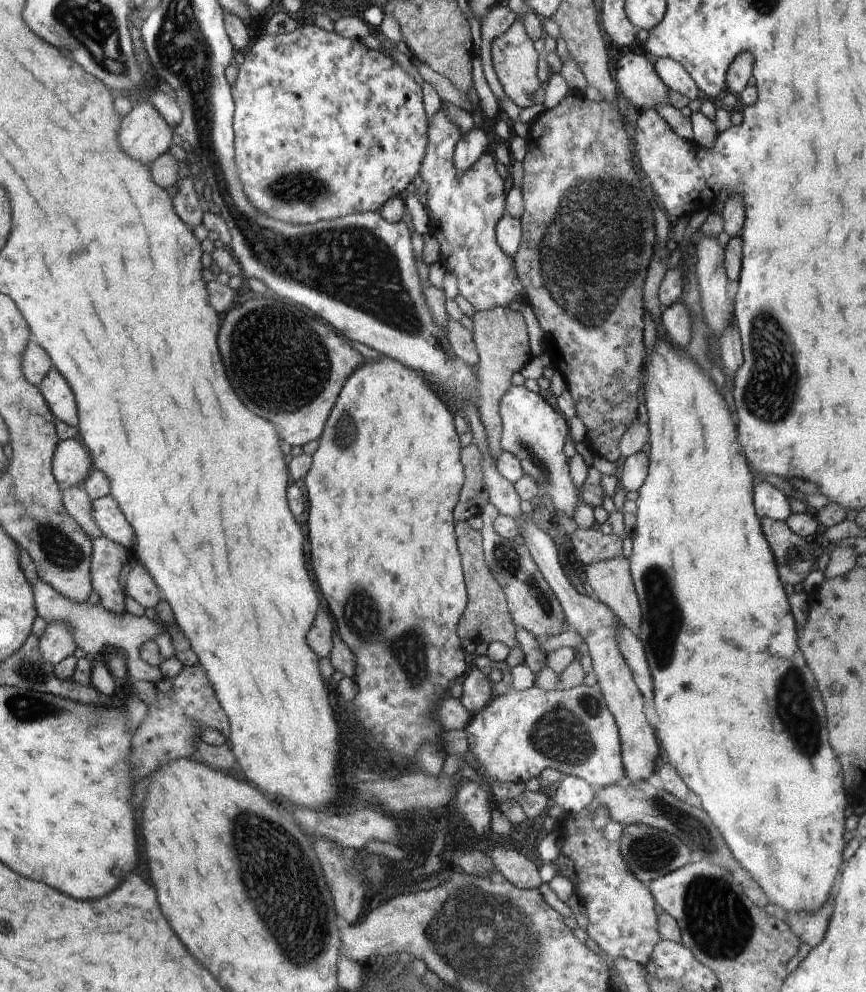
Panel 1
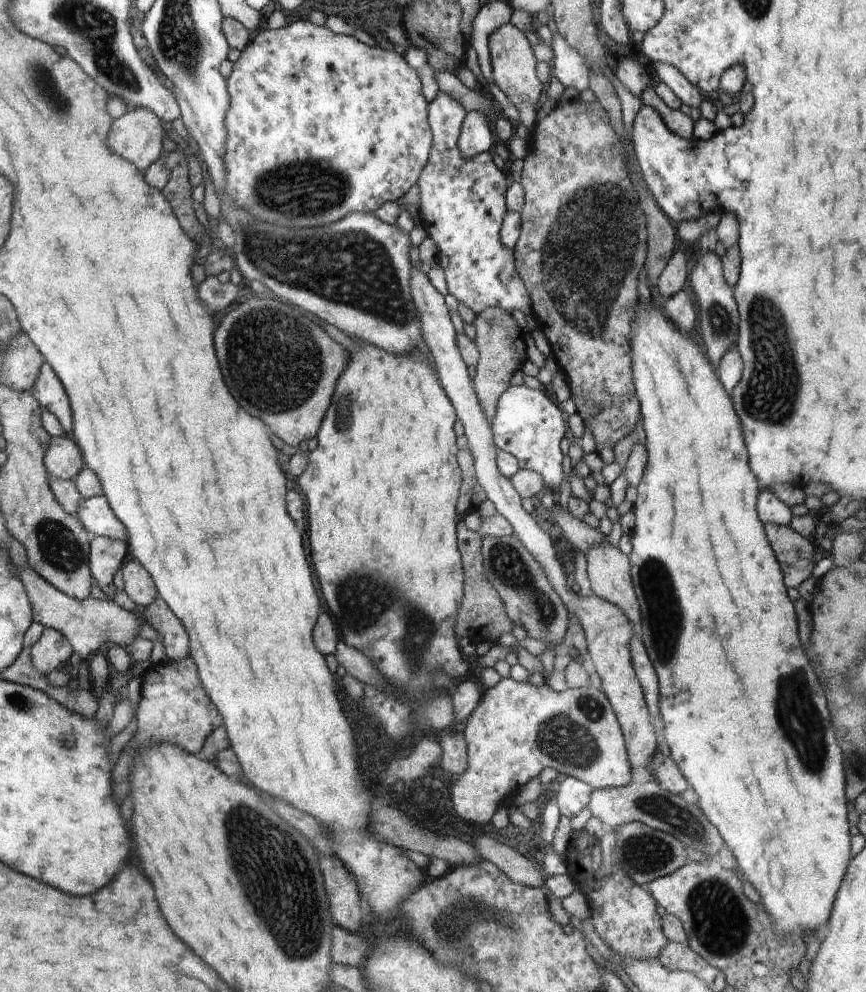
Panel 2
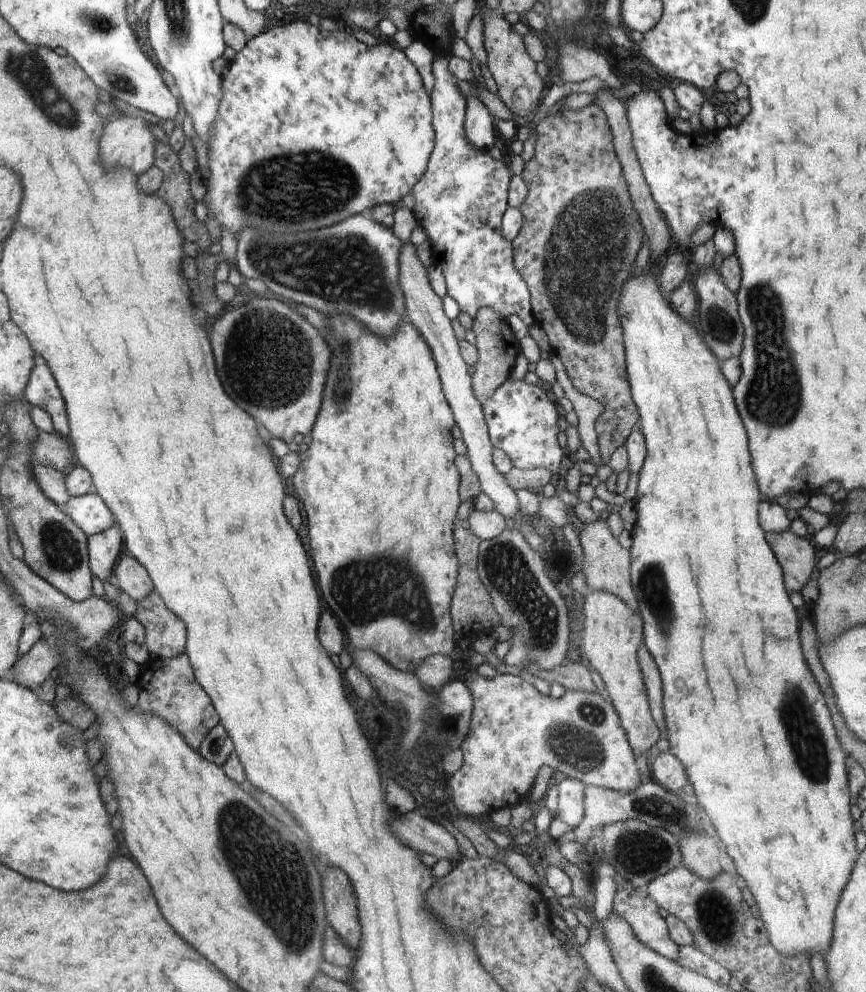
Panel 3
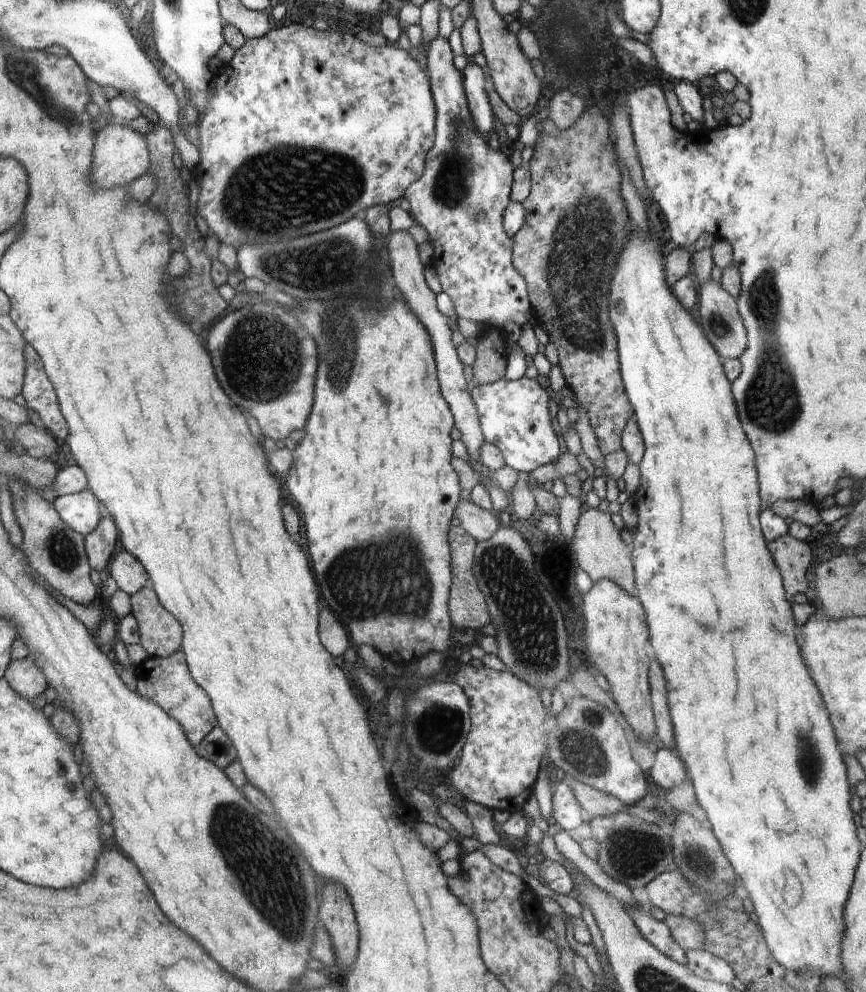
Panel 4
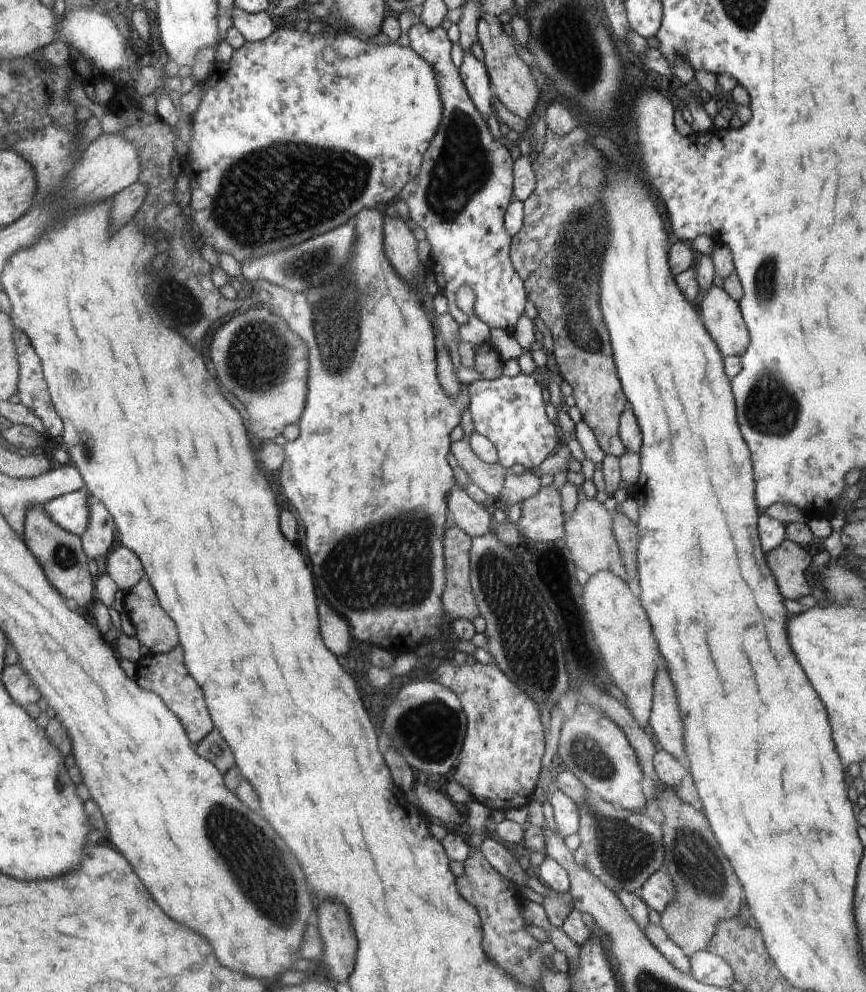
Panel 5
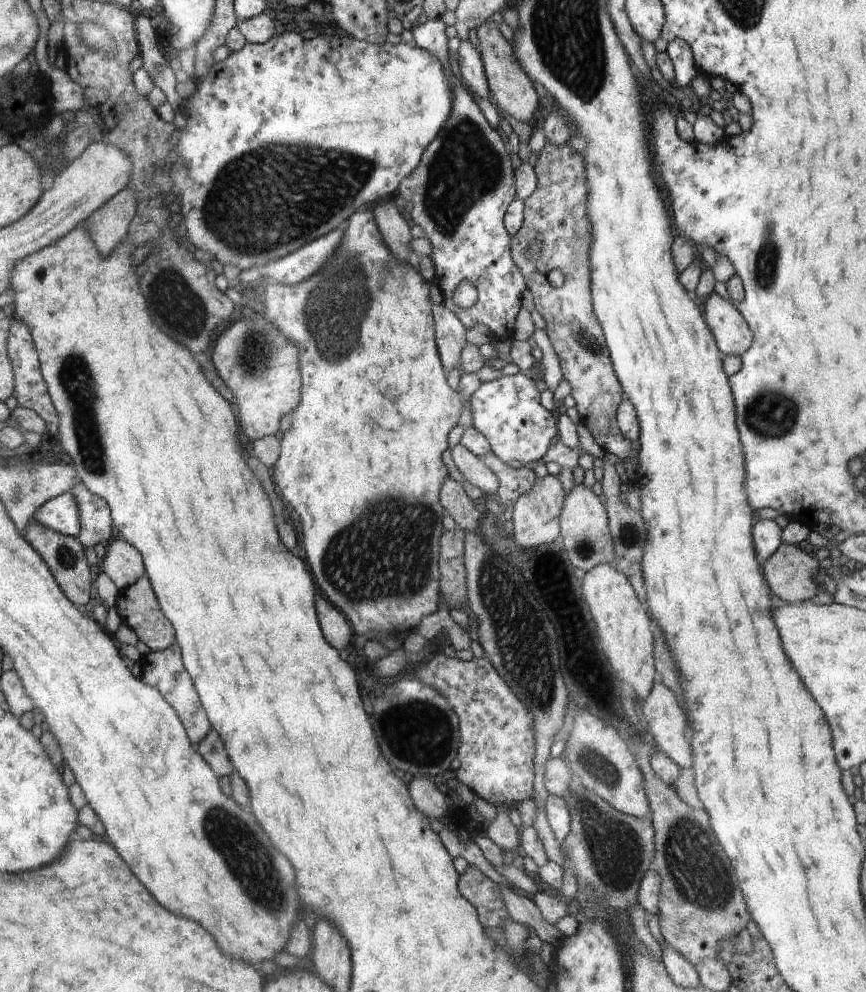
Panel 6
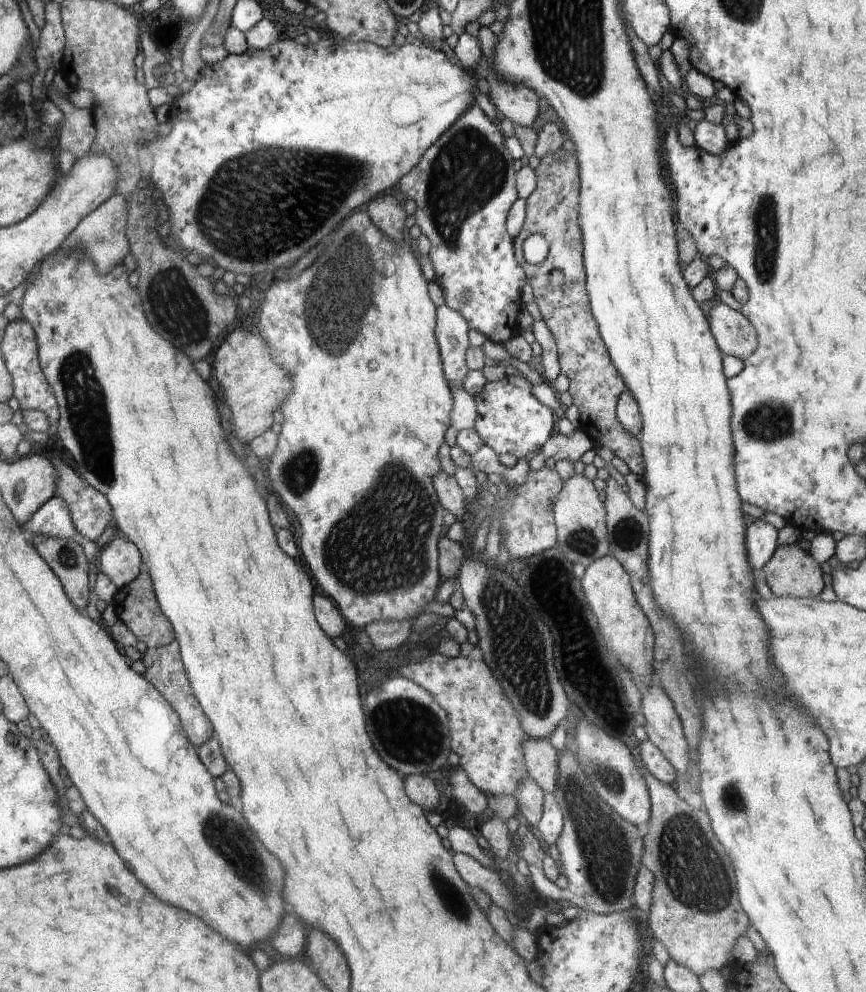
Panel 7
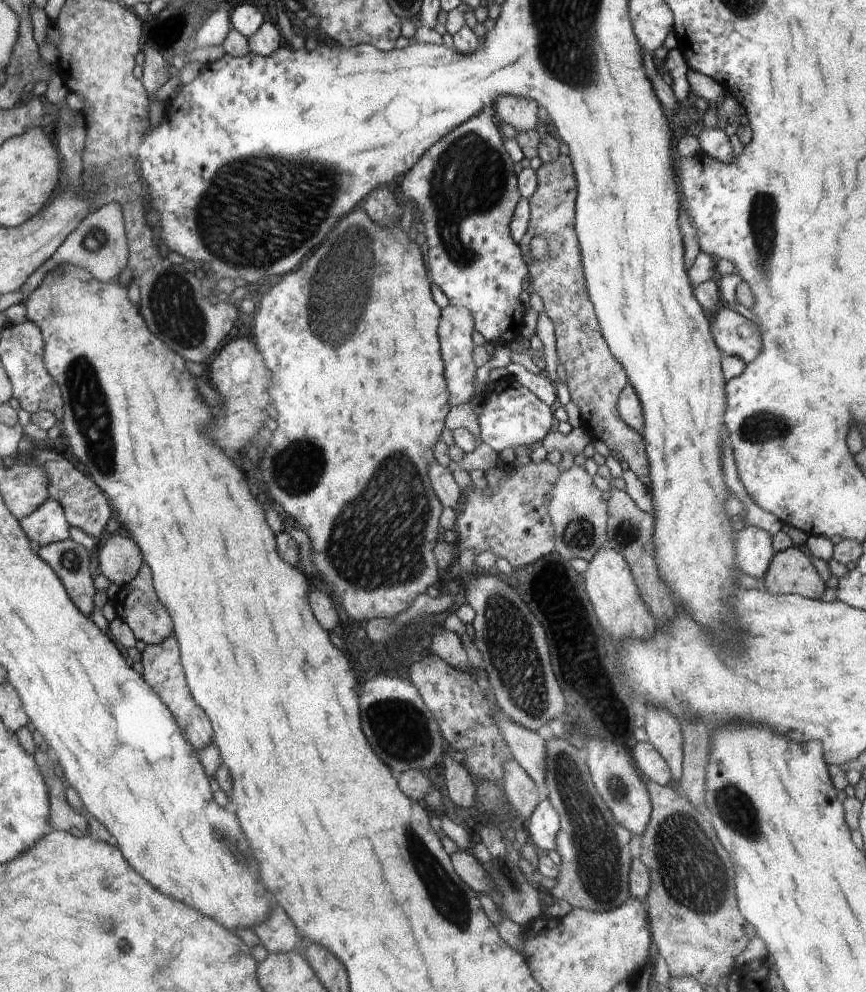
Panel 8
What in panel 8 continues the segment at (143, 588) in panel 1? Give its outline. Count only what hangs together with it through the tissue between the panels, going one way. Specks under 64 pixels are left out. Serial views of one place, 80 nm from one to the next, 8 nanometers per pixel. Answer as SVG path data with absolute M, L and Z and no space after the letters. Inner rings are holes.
M117 531L104 537L101 543L98 573L120 587L136 578L143 563L136 541L124 531Z

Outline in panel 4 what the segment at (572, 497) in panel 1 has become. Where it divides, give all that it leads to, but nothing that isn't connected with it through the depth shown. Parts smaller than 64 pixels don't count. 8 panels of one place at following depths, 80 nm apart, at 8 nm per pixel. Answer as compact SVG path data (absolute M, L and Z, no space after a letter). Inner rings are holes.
M524 376L512 381L502 377L492 384L475 386L470 390L470 396L478 411L484 441L500 449L510 468L531 473L539 466L555 463L564 452L552 429L549 396L536 379Z

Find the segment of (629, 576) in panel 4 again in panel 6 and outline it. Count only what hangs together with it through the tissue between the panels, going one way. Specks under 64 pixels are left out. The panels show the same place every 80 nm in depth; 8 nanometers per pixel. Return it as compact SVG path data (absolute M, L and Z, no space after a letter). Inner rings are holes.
M583 483L574 484L574 488L564 496L558 520L560 520L560 537L556 550L567 556L572 566L589 572L602 562L615 565L616 556L608 528L608 514L592 488L586 487Z

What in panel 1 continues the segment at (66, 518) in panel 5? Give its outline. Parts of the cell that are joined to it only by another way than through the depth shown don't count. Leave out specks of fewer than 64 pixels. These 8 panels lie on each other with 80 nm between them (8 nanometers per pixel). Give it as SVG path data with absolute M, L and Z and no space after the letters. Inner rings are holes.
M112 495L92 501L93 517L97 527L112 542L130 548L135 543L135 534L124 513Z

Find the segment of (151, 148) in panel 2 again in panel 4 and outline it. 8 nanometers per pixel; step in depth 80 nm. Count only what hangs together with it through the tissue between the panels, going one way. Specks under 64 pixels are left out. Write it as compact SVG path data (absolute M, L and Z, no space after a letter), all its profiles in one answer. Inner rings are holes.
M109 122L95 136L94 145L94 182L98 182L98 186L102 188L110 188L120 185L128 185L134 179L144 176L149 172L150 157L147 142L143 132L138 132L128 125L122 123Z

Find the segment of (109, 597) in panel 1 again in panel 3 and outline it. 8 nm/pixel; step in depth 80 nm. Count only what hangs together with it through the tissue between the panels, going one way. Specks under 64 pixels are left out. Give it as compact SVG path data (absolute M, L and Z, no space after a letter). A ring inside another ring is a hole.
M114 523L108 530L87 538L89 552L89 567L93 576L104 582L109 582L120 552L122 552L123 530Z

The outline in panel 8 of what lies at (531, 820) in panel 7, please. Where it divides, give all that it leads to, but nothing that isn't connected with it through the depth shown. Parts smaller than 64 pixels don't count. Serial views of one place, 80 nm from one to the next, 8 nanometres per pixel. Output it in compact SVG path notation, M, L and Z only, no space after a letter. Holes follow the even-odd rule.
M514 759L505 762L503 790L510 806L525 822L532 816L535 806L542 799L535 782Z

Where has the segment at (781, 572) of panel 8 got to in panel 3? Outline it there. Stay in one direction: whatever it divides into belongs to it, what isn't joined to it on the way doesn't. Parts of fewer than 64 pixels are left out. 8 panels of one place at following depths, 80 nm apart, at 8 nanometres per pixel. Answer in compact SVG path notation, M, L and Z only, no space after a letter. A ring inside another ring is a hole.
M790 529L766 534L766 542L782 567L786 588L801 592L812 576L816 547L813 547L806 537L799 537Z

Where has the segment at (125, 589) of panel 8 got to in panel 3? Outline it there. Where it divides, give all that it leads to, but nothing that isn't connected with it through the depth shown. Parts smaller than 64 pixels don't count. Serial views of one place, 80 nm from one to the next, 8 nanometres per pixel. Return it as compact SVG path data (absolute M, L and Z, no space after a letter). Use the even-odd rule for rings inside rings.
M152 590L147 597L136 601L135 618L145 628L145 645L154 659L176 658L184 653L186 628L164 604L162 597Z

